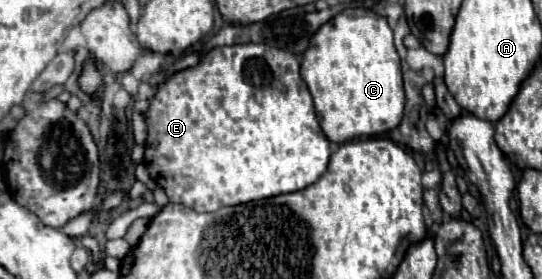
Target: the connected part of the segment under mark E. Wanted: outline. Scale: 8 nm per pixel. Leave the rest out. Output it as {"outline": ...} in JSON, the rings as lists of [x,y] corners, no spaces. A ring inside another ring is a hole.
{"outline":[[[264,43],[216,47],[216,49],[208,51],[196,67],[174,73],[166,81],[166,85],[158,89],[156,97],[150,101],[150,107],[146,113],[146,123],[148,123],[148,139],[146,139],[144,163],[148,167],[150,177],[166,191],[166,195],[170,197],[172,203],[182,203],[194,211],[216,211],[216,209],[228,207],[228,205],[240,205],[240,203],[248,203],[248,201],[276,197],[280,193],[300,191],[320,179],[320,175],[326,171],[328,159],[330,159],[330,143],[320,129],[310,91],[300,77],[300,61],[296,59],[294,53],[276,49],[276,47],[270,47]]]}

